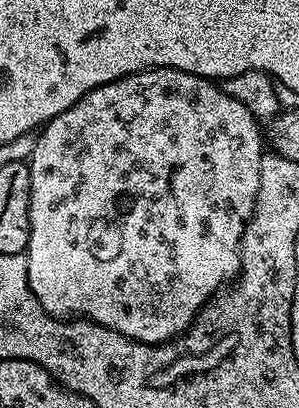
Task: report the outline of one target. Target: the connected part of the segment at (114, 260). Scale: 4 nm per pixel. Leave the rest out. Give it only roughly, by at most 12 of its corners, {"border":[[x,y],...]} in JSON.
{"border":[[144,69],[45,122],[29,286],[145,345],[241,271],[259,121]]}

